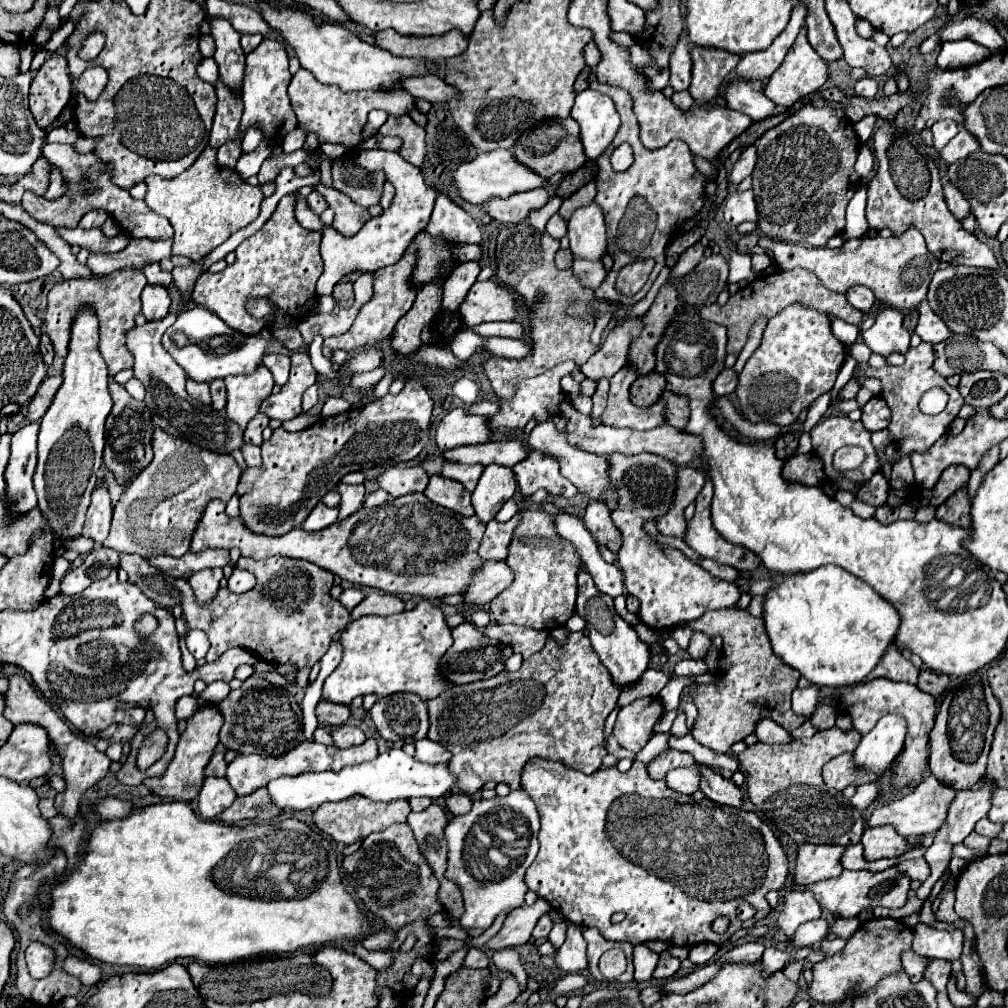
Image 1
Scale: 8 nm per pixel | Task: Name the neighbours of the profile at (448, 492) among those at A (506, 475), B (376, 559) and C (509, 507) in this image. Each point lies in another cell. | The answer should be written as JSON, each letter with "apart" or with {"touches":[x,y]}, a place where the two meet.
{"A":{"touches":[472,504]},"B":{"touches":[446,507]},"C":"apart"}

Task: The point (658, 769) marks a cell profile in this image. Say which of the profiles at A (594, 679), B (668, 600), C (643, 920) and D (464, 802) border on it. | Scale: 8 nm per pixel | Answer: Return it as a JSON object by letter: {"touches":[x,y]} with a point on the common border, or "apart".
{"A":"apart","B":"apart","C":{"touches":[652,777]},"D":"apart"}

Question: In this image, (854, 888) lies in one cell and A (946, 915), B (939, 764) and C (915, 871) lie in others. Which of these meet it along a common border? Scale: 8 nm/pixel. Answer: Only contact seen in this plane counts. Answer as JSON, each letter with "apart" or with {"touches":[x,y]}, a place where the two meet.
{"A":"apart","B":"apart","C":{"touches":[903,872]}}

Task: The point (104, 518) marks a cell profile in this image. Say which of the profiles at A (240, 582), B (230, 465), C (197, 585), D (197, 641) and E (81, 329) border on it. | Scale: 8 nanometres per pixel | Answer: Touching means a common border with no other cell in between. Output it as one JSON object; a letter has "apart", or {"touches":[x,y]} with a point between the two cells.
{"A":"apart","B":{"touches":[110,525]},"C":"apart","D":"apart","E":{"touches":[87,508]}}

